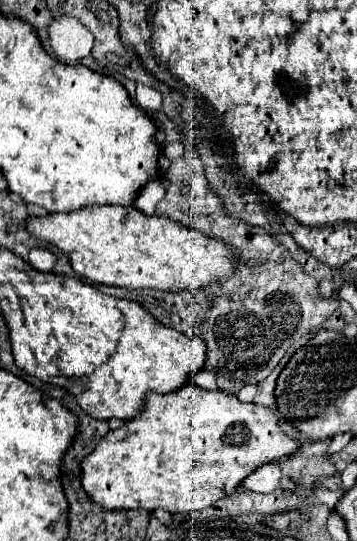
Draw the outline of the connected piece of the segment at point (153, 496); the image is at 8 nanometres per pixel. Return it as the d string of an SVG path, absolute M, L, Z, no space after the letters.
M194 381L186 383L182 389L178 391L172 391L168 395L160 395L160 393L148 393L146 395L146 407L144 411L134 417L132 421L126 421L120 429L114 429L110 431L102 441L100 445L94 449L94 453L90 453L86 457L86 461L82 463L82 487L86 489L86 493L90 495L90 499L102 507L108 507L108 509L146 509L146 511L156 511L162 509L164 511L170 511L170 513L190 513L190 511L202 511L206 507L210 507L212 503L216 503L218 499L226 497L226 495L232 495L240 485L242 481L254 471L258 469L260 465L266 465L274 459L282 459L282 457L288 457L292 455L296 449L300 447L300 443L292 437L288 437L280 427L278 427L278 417L268 409L268 407L262 407L262 405L256 405L256 403L242 403L238 401L236 395L226 395L222 391L206 391L202 387L198 387Z

